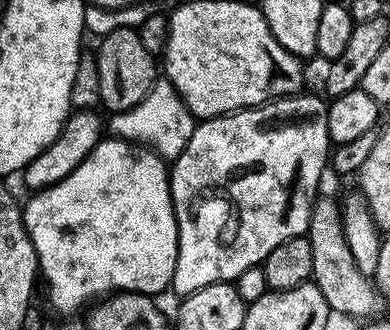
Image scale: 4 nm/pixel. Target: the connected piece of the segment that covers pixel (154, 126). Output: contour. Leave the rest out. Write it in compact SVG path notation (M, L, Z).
M166 80L156 81L151 91L133 108L112 113L110 117L109 130L114 137L142 144L154 150L164 160L178 158L185 144L189 144L189 136L193 136L197 125L195 115L189 112L181 96Z

